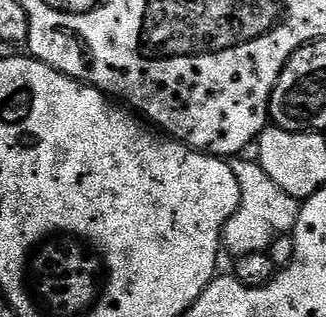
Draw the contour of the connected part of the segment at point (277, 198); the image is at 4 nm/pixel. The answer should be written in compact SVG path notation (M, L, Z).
M237 159L232 162L235 179L239 179L241 202L235 215L231 215L231 219L223 230L224 248L230 249L234 258L266 252L277 238L292 234L299 208L299 202L291 195L287 195L287 191L282 191L267 176L267 171L263 171L263 167L258 165L256 160L241 160L245 159Z

